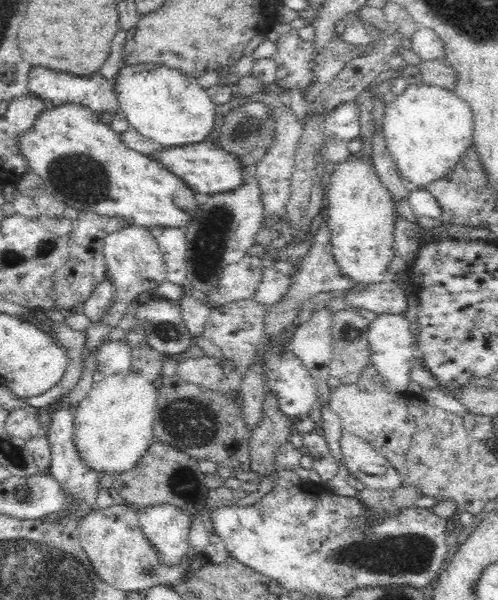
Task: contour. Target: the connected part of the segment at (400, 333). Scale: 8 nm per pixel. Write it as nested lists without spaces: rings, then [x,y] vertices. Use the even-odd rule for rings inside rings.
[[[379,314],[370,323],[367,330],[371,365],[376,374],[382,378],[382,387],[391,394],[403,395],[411,380],[411,367],[415,362],[414,335],[410,329],[411,322],[399,314]]]

